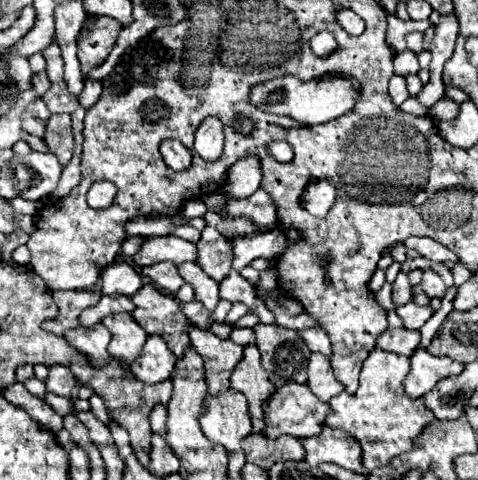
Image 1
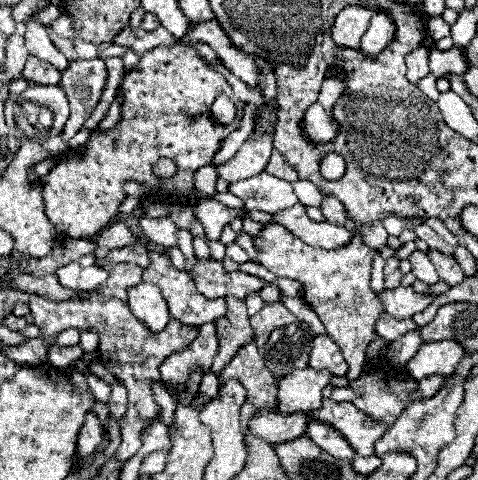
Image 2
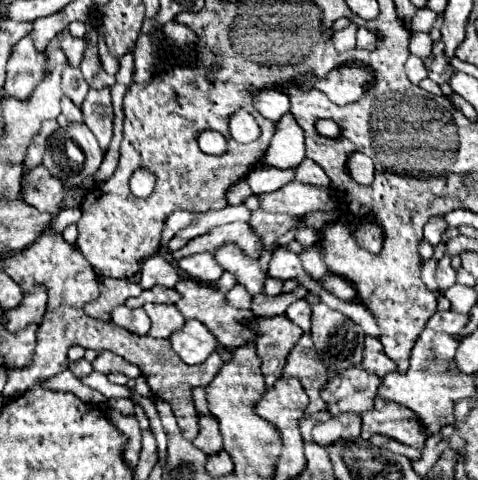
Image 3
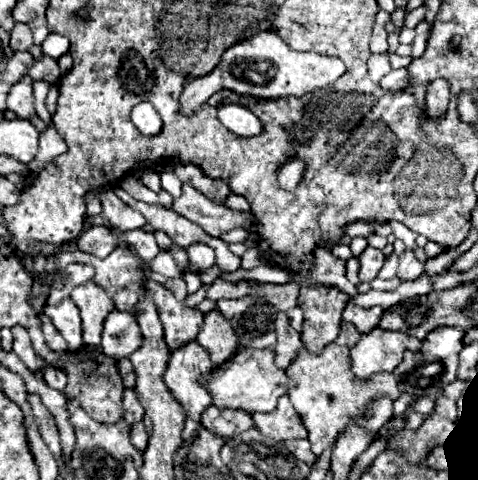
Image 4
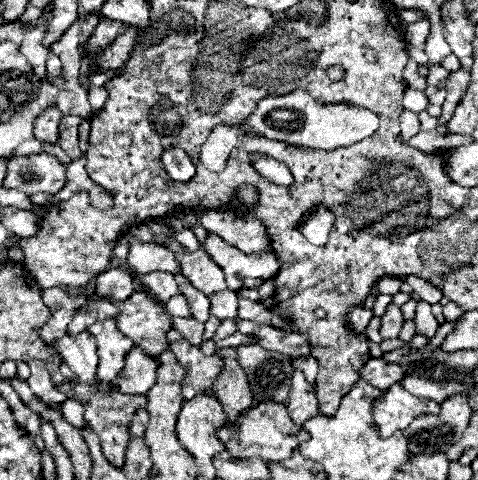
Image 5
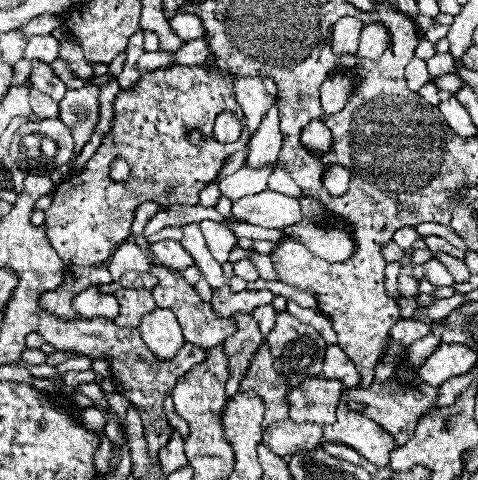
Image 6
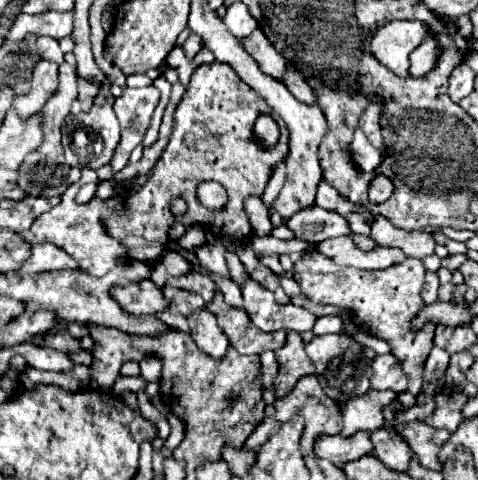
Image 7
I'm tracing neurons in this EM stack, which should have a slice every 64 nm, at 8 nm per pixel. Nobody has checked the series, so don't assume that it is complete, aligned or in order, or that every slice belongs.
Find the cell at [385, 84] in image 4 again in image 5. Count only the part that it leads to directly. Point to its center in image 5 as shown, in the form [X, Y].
[429, 142]

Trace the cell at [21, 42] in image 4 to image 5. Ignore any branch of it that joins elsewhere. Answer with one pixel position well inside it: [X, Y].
[54, 63]

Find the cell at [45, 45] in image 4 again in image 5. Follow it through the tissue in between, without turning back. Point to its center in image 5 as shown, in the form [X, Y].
[101, 78]

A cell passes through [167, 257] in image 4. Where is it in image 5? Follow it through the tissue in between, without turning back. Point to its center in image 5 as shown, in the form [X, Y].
[177, 306]

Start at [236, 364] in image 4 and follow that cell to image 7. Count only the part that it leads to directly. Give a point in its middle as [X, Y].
[366, 414]

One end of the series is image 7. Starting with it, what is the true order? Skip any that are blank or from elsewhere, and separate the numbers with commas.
7, 2, 6, 3, 1, 5, 4

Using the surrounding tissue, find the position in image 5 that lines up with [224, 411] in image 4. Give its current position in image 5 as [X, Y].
[235, 459]

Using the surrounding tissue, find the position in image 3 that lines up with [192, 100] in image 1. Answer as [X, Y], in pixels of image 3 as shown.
[215, 87]

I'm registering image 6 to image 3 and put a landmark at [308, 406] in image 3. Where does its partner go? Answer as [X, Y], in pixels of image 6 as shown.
[263, 411]

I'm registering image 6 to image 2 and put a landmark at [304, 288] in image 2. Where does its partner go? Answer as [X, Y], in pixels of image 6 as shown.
[316, 302]

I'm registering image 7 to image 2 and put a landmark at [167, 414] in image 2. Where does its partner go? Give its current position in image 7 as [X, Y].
[222, 447]

